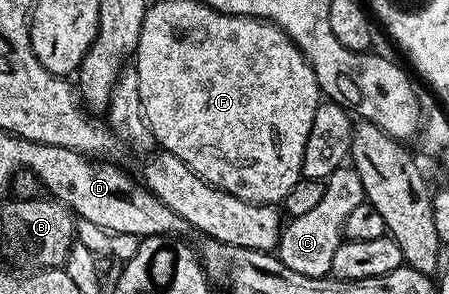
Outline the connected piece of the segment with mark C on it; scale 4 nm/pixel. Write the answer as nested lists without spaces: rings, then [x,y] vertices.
[[[343,165],[324,181],[324,197],[306,214],[292,217],[280,231],[277,245],[278,258],[285,266],[299,274],[326,277],[332,268],[337,246],[343,241],[343,226],[357,206],[366,201],[361,178],[354,168]]]

